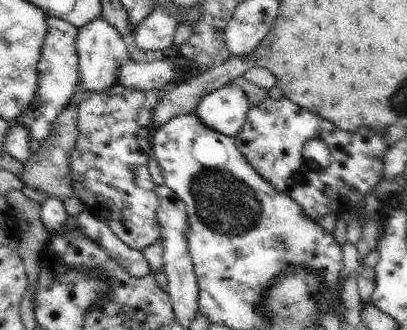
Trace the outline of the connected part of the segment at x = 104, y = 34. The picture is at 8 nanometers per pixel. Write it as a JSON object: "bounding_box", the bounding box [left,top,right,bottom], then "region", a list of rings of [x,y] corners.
{"bounding_box":[76,17,131,93],"region":[[[97,17],[78,28],[76,49],[79,57],[80,82],[87,91],[102,93],[118,84],[118,71],[131,60],[131,42],[123,38],[106,20]]]}

